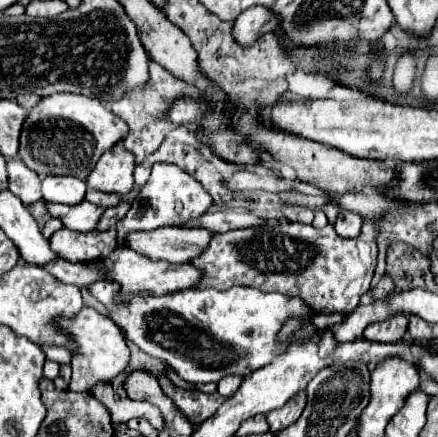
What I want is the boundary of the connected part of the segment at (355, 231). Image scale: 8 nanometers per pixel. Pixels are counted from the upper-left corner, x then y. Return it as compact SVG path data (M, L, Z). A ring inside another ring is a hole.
M343 209L339 213L337 223L335 223L335 231L343 239L355 239L361 233L361 225L363 225L363 219L357 213L351 213L351 211Z

